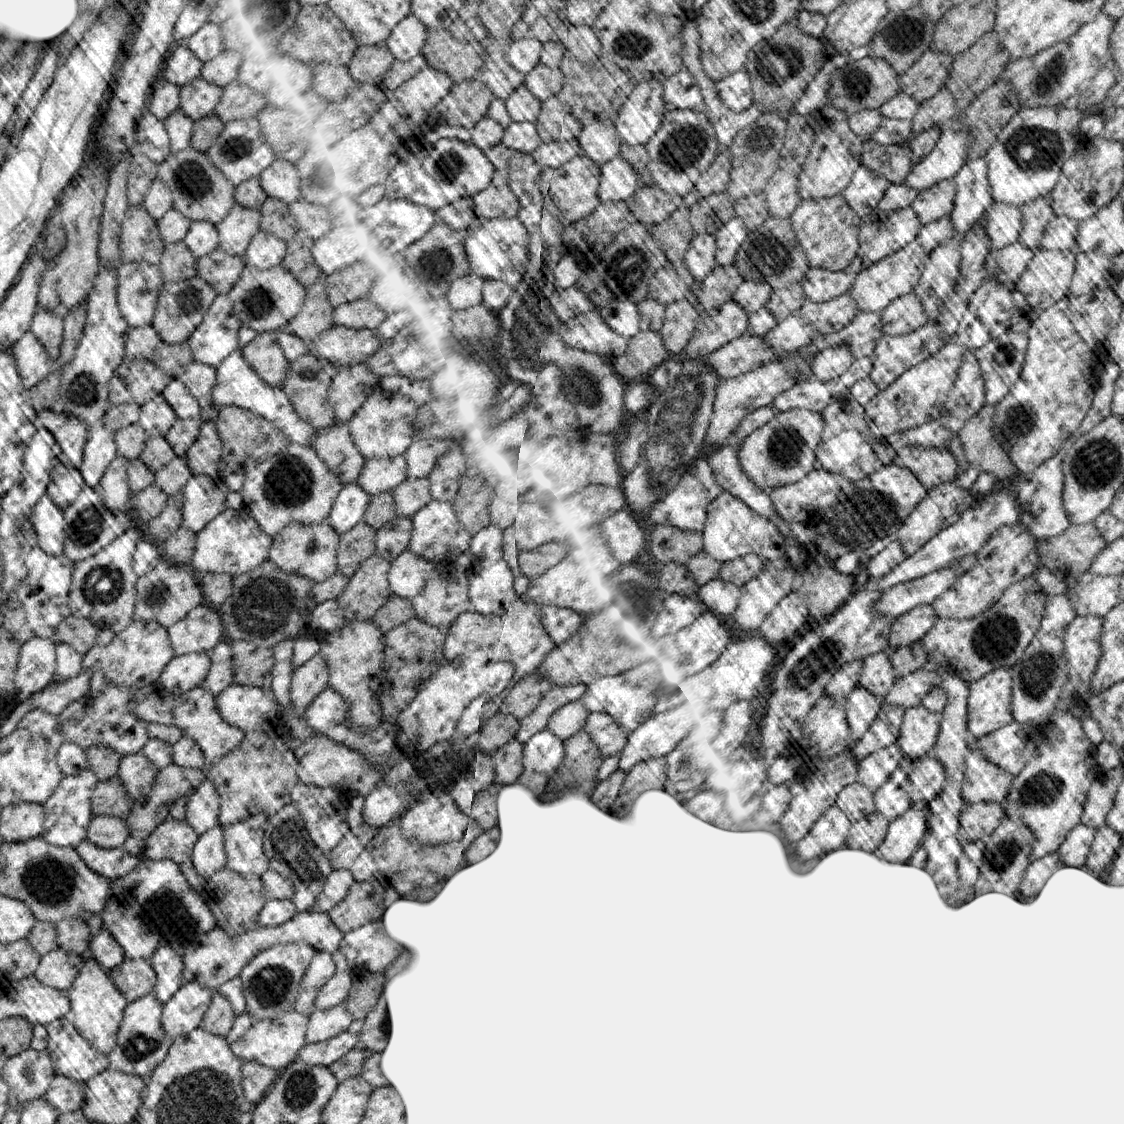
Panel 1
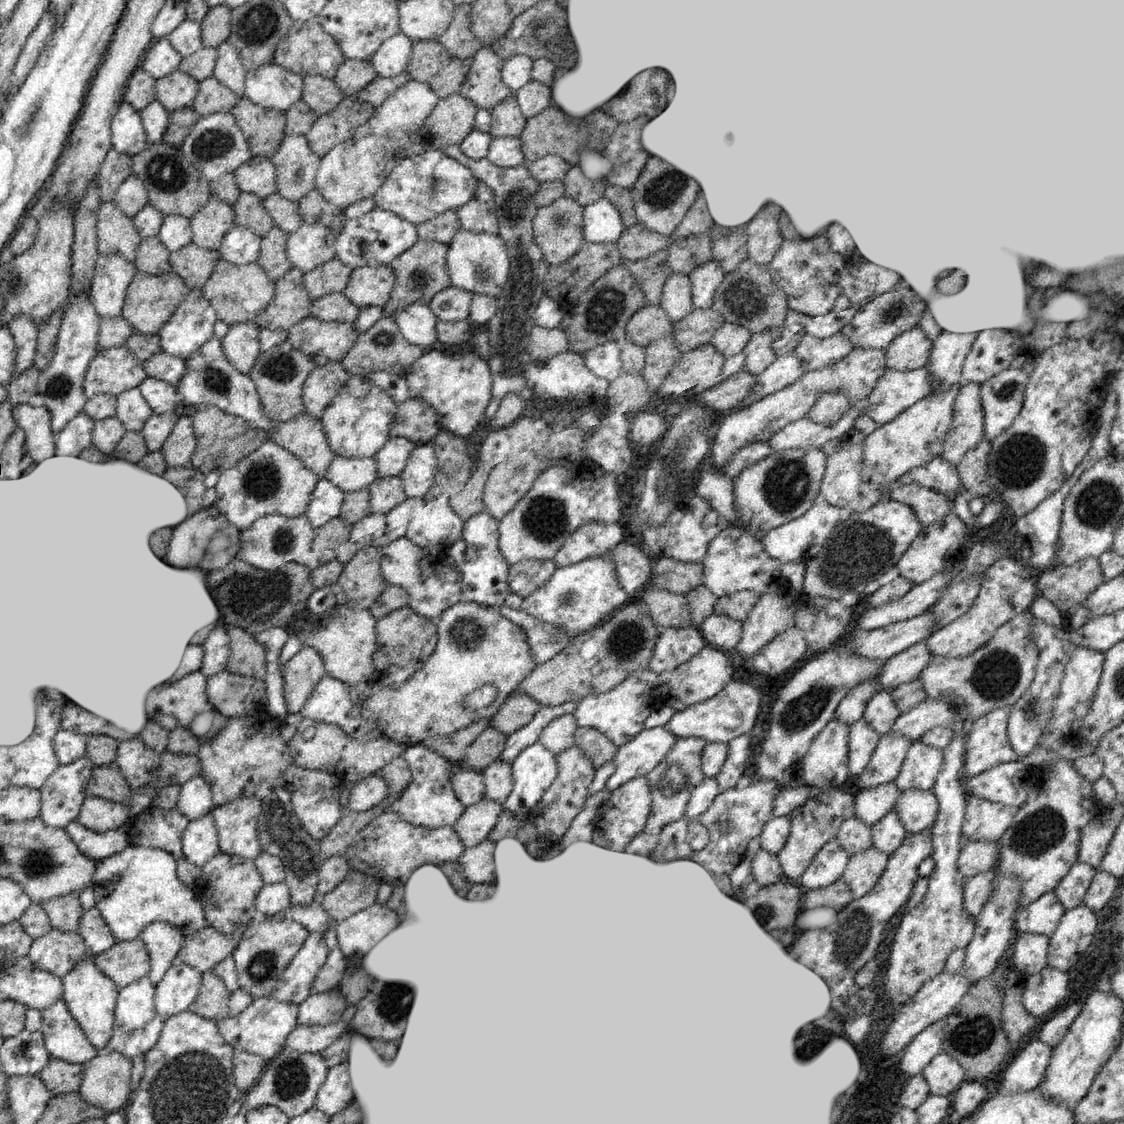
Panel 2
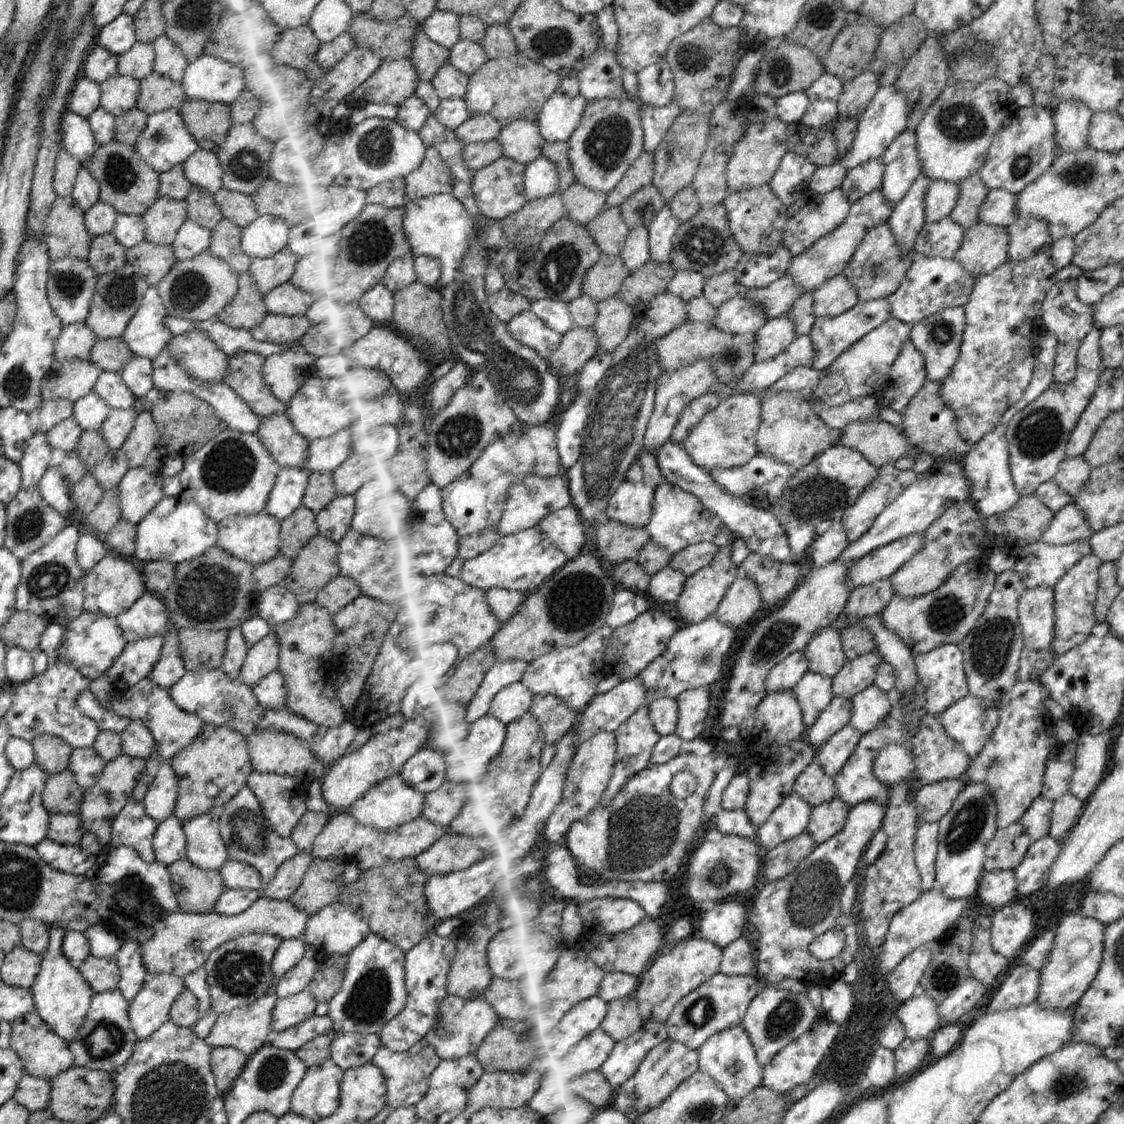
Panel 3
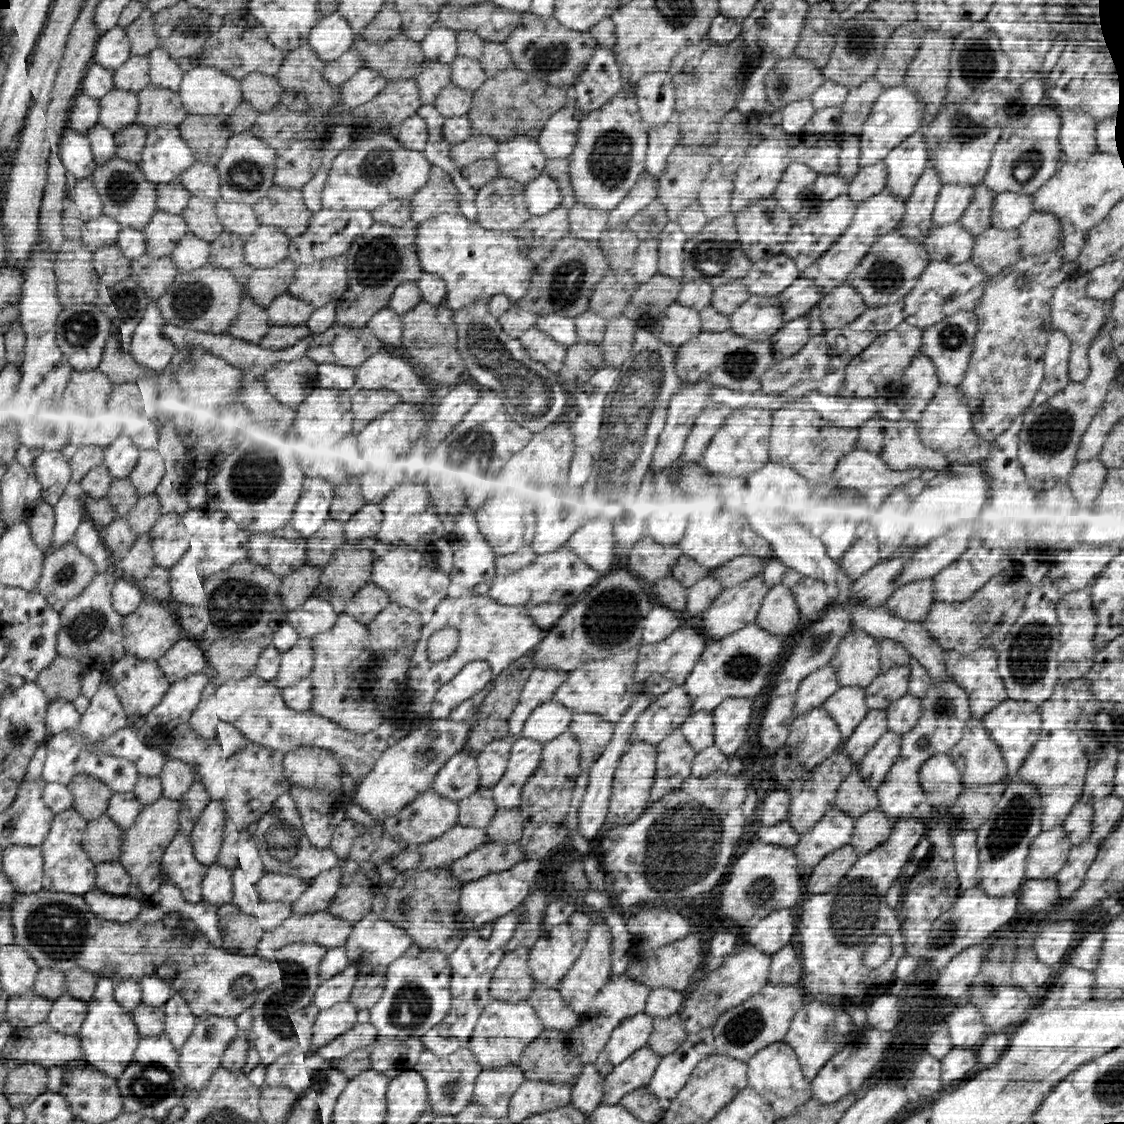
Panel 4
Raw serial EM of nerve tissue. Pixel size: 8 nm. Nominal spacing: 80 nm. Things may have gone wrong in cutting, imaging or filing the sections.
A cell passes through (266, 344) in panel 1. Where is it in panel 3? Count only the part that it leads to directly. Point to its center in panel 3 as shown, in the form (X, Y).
(198, 355)

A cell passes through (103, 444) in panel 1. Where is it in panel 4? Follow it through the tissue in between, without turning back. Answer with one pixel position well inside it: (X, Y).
(68, 511)

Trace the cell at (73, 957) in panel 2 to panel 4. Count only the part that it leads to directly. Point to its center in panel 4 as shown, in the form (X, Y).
(67, 1015)

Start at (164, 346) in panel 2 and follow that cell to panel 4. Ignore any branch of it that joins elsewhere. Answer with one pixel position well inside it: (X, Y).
(150, 348)

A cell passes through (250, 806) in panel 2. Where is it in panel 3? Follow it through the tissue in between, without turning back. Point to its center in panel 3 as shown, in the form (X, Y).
(205, 847)

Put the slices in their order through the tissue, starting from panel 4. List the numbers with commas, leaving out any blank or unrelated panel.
4, 3, 1, 2

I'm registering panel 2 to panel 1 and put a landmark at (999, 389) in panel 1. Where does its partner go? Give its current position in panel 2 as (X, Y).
(1002, 426)

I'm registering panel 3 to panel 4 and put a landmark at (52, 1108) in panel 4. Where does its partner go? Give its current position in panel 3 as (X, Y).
(1, 1060)

